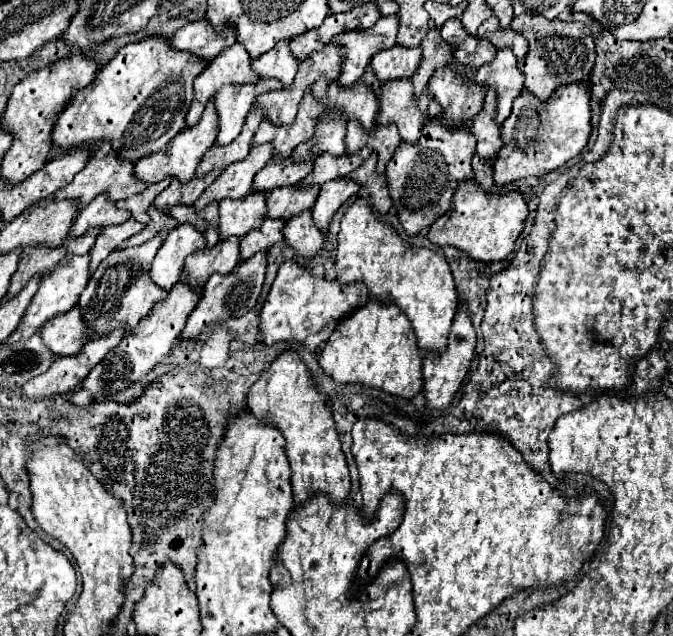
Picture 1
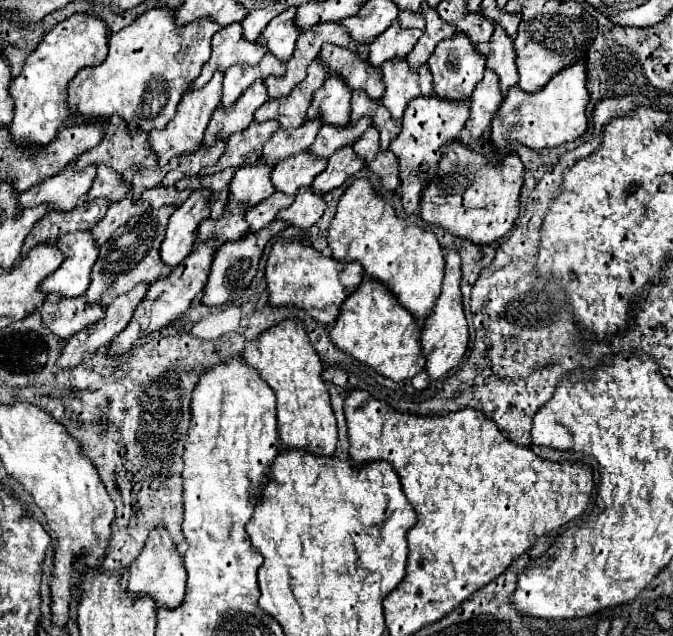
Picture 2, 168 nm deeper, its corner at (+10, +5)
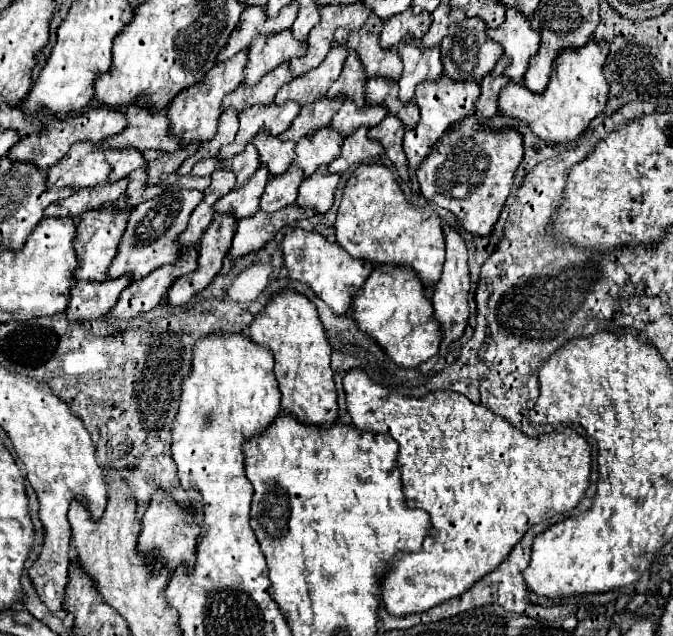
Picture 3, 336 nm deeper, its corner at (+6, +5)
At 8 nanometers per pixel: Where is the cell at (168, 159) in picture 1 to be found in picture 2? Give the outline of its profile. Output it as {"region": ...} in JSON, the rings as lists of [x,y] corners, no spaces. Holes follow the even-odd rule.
{"region":[[[224,72],[214,74],[214,78],[204,88],[186,90],[186,94],[182,96],[182,102],[178,104],[176,116],[166,124],[166,128],[150,132],[150,146],[160,156],[158,166],[166,166],[172,156],[180,156],[184,152],[190,152],[202,142],[204,130],[206,130],[206,126],[210,122],[210,116],[220,106],[220,100],[222,100],[222,74]]]}

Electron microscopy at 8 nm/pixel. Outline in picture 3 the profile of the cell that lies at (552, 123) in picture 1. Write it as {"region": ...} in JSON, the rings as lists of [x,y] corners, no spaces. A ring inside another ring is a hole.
{"region":[[[588,42],[578,50],[562,52],[554,62],[554,72],[548,88],[542,94],[522,92],[522,84],[510,82],[502,88],[498,98],[498,110],[502,116],[518,118],[526,122],[532,132],[546,140],[558,144],[570,144],[580,138],[596,114],[604,110],[608,98],[608,82],[602,74],[602,64],[606,60],[604,42]]]}

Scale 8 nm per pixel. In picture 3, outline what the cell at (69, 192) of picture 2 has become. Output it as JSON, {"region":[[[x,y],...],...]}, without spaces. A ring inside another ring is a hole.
{"region":[[[76,142],[58,166],[48,170],[48,188],[94,188],[106,182],[110,164],[106,164],[102,150],[90,142]]]}

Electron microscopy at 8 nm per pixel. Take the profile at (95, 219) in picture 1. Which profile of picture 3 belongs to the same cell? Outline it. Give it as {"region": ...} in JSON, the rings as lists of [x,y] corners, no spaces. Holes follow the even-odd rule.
{"region":[[[106,150],[106,162],[112,166],[108,182],[128,178],[130,172],[144,166],[142,154],[138,154],[138,150]]]}

